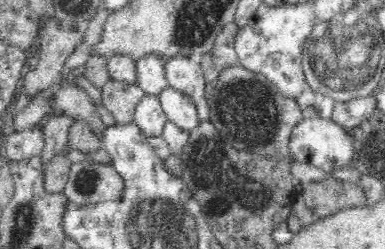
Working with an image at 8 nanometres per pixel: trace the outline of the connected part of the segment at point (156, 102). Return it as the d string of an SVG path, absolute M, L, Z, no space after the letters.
M145 94L136 105L134 122L147 137L159 137L164 131L166 113L157 95Z

